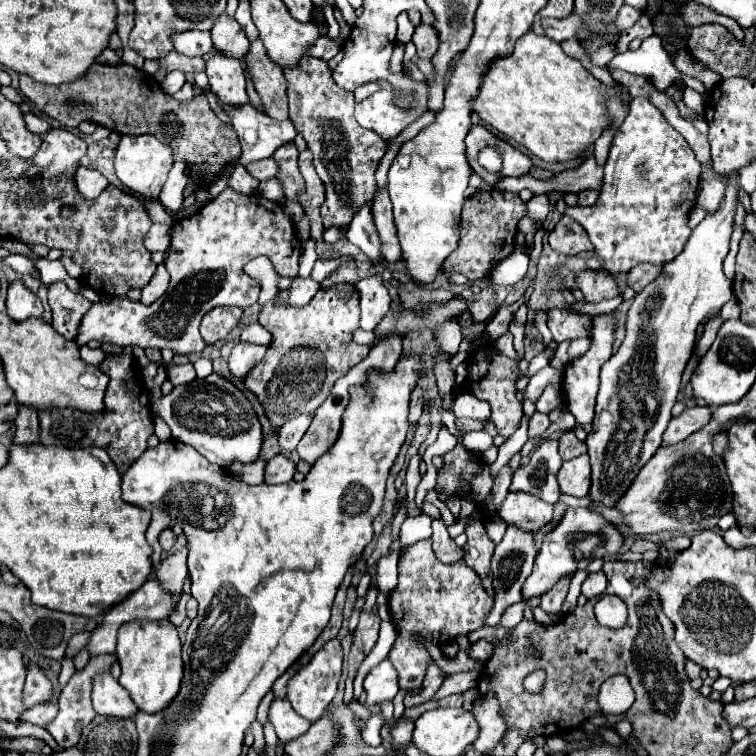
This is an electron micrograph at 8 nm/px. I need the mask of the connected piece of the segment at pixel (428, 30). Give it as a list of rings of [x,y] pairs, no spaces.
[[[419,24],[413,34],[413,42],[417,46],[417,56],[421,58],[433,58],[439,48],[439,32],[431,24]]]

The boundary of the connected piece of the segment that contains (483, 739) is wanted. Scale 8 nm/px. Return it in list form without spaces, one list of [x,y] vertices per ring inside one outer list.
[[[475,700],[471,712],[479,724],[479,736],[473,742],[473,748],[487,752],[501,740],[505,730],[505,720],[499,716],[499,704],[497,700]]]

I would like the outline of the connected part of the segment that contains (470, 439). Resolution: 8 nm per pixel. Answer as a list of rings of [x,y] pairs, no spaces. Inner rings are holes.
[[[485,430],[483,432],[471,432],[471,434],[465,434],[463,444],[473,452],[485,452],[485,450],[493,448],[493,438]]]

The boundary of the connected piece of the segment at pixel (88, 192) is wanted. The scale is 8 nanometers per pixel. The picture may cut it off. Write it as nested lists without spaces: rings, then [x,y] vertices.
[[[81,166],[75,172],[75,184],[77,184],[77,190],[81,192],[81,196],[85,200],[93,200],[93,198],[97,198],[105,190],[105,186],[109,182],[107,182],[107,178],[101,172]]]

